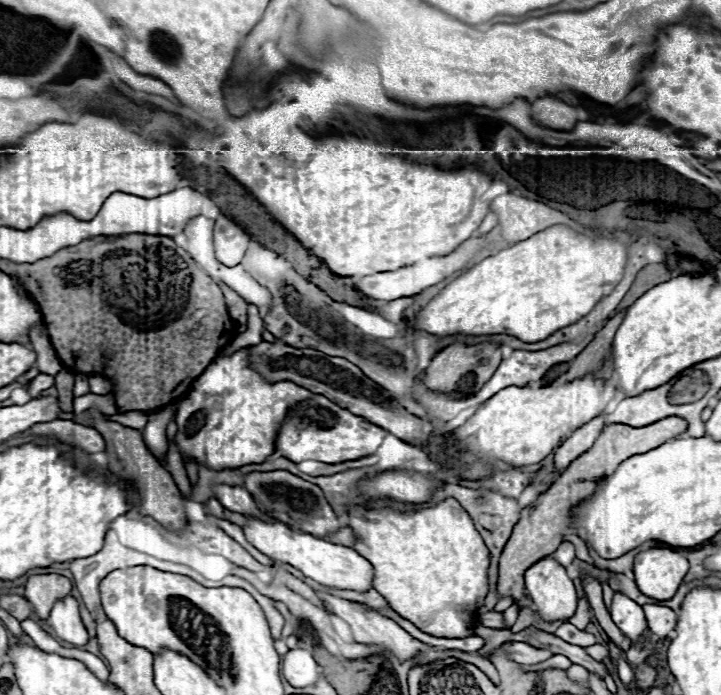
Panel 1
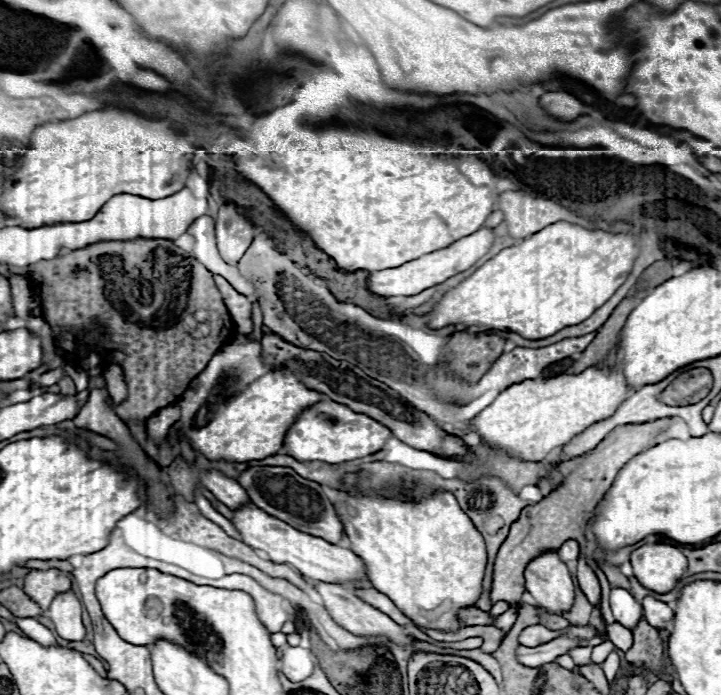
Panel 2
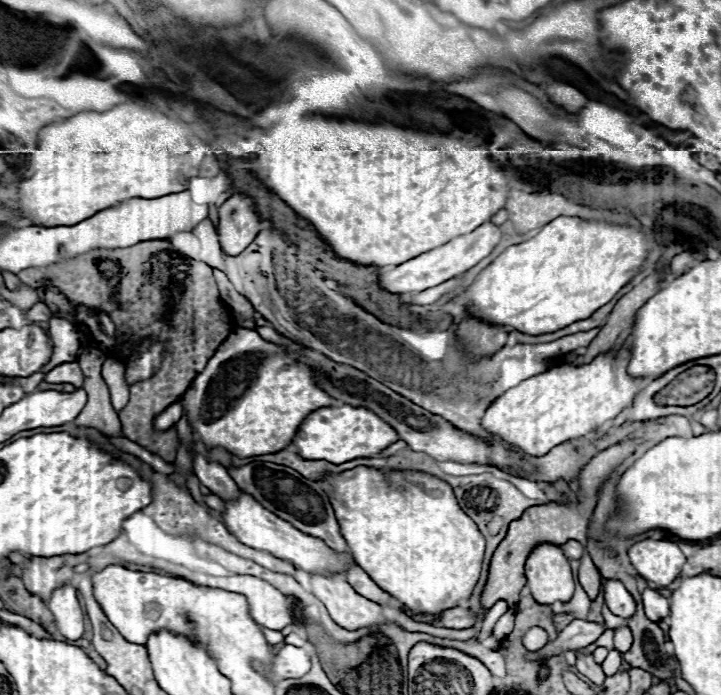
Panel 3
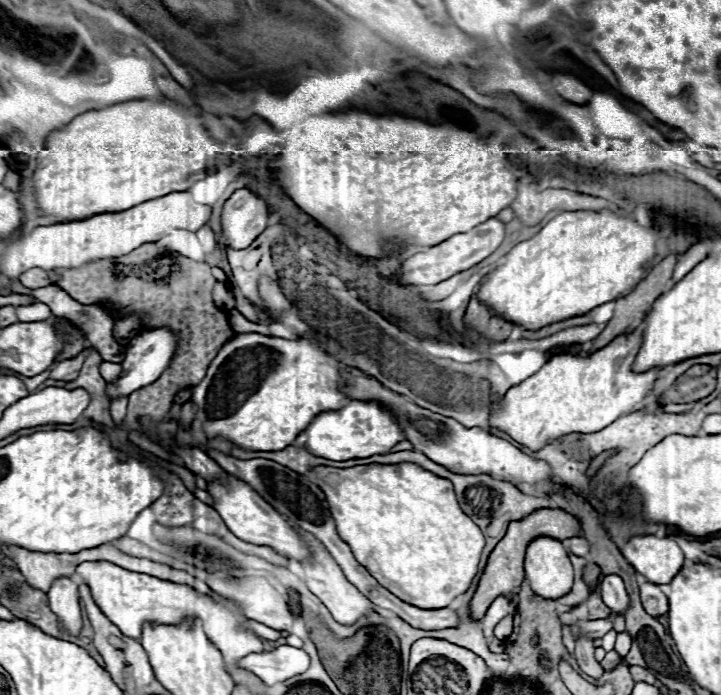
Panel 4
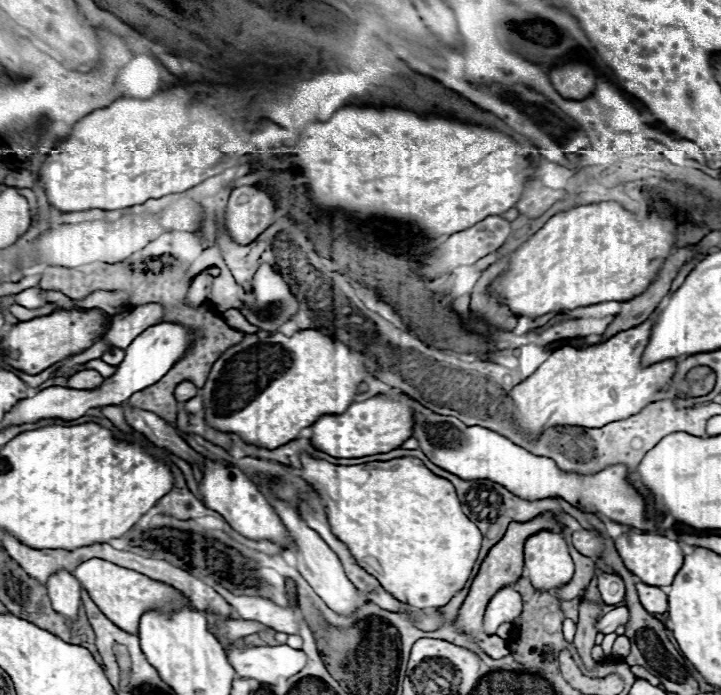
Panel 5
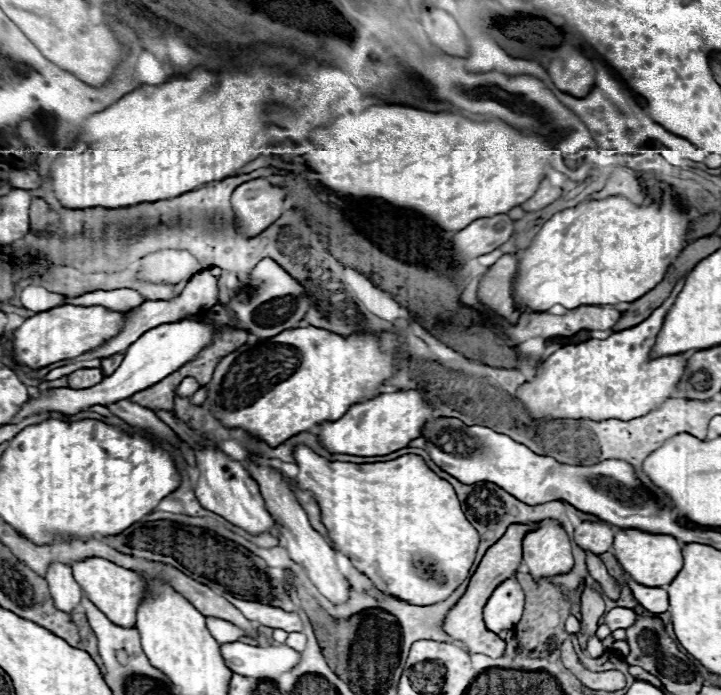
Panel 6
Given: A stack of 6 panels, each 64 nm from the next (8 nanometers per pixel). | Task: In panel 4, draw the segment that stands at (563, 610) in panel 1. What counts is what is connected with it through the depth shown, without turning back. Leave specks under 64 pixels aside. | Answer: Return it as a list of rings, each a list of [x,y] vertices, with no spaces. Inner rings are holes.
[[[536,538],[530,542],[524,568],[534,594],[546,600],[558,600],[572,588],[574,570],[560,540]]]

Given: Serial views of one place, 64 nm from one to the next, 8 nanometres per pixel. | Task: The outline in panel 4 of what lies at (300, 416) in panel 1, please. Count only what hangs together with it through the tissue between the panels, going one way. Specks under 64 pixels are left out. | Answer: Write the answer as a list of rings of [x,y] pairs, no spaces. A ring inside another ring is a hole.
[[[348,402],[340,410],[328,410],[314,416],[306,426],[306,442],[302,444],[312,456],[344,462],[352,458],[368,458],[374,454],[386,454],[392,446],[404,440],[396,418],[374,402]]]

